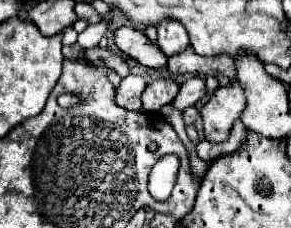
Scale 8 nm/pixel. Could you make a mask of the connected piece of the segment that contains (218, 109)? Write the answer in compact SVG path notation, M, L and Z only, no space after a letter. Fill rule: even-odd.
M238 84L214 90L212 98L202 106L200 114L204 120L204 136L210 142L226 142L234 122L246 108L246 96Z

